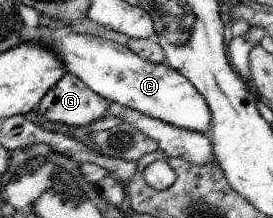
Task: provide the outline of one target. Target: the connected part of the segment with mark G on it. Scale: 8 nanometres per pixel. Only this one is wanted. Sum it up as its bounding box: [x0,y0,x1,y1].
[35,73,110,126]

